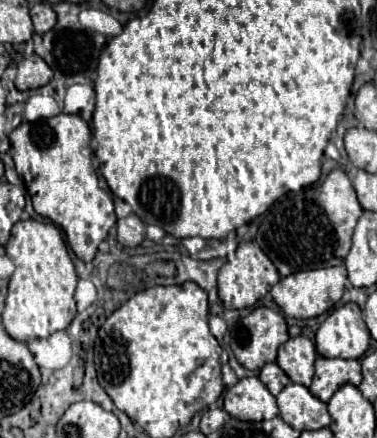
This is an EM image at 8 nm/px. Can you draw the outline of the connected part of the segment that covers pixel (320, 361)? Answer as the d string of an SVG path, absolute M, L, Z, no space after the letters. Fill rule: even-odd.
M317 358L315 376L309 392L317 396L321 402L329 402L335 390L343 384L359 386L361 382L361 364L359 360L343 360L343 358Z

